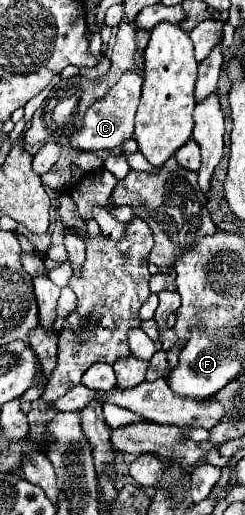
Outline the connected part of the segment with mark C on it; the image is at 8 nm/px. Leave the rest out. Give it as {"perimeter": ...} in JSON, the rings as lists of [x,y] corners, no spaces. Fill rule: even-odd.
{"perimeter":[[[125,71],[121,79],[107,91],[105,97],[97,99],[85,113],[83,125],[69,135],[69,145],[81,151],[101,151],[101,149],[117,149],[125,139],[133,135],[133,117],[139,105],[143,77],[135,71]]]}

